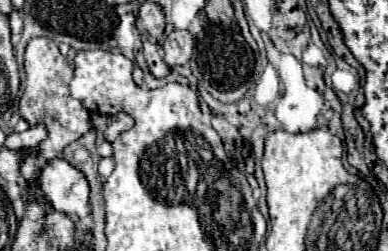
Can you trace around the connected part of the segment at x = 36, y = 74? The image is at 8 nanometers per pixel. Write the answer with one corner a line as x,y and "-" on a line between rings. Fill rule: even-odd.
33,38
27,44
25,50
25,72
27,72
27,82
25,82
25,92
19,102
19,116
29,122
29,126
45,126
47,138
39,142
33,150
21,150
21,154
31,152
31,158
23,158
19,164
19,172
25,180
23,186
23,202
43,202
47,210
51,210
45,194
39,190
39,166
43,162
51,162
51,158
59,158
63,154
63,148
75,140
79,140
83,134
89,132
91,120
87,108
69,94
69,82
71,74
75,68
67,62
65,56
61,56
57,44
49,38

